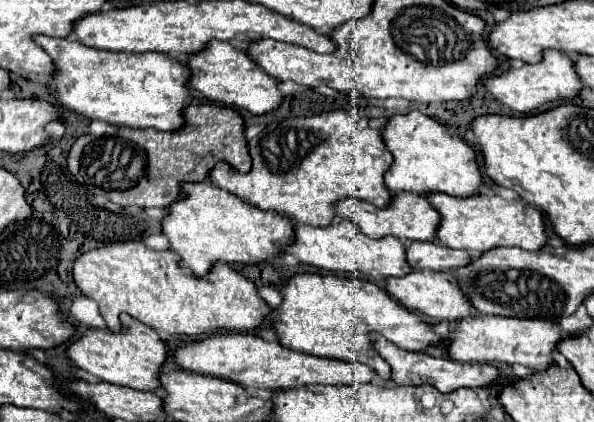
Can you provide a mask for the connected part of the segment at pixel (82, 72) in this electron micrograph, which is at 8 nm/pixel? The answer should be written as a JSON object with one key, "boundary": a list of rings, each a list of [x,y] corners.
{"boundary":[[[39,35],[35,39],[55,61],[57,71],[55,79],[51,81],[49,87],[55,91],[57,105],[75,111],[87,119],[99,119],[107,121],[111,125],[125,125],[125,127],[135,127],[135,129],[159,129],[159,131],[177,131],[183,127],[183,109],[191,101],[191,89],[189,89],[189,67],[183,63],[163,55],[163,53],[113,53],[113,51],[103,51],[103,49],[91,49],[77,39],[65,37],[65,39],[55,39],[55,37],[45,37]]]}

